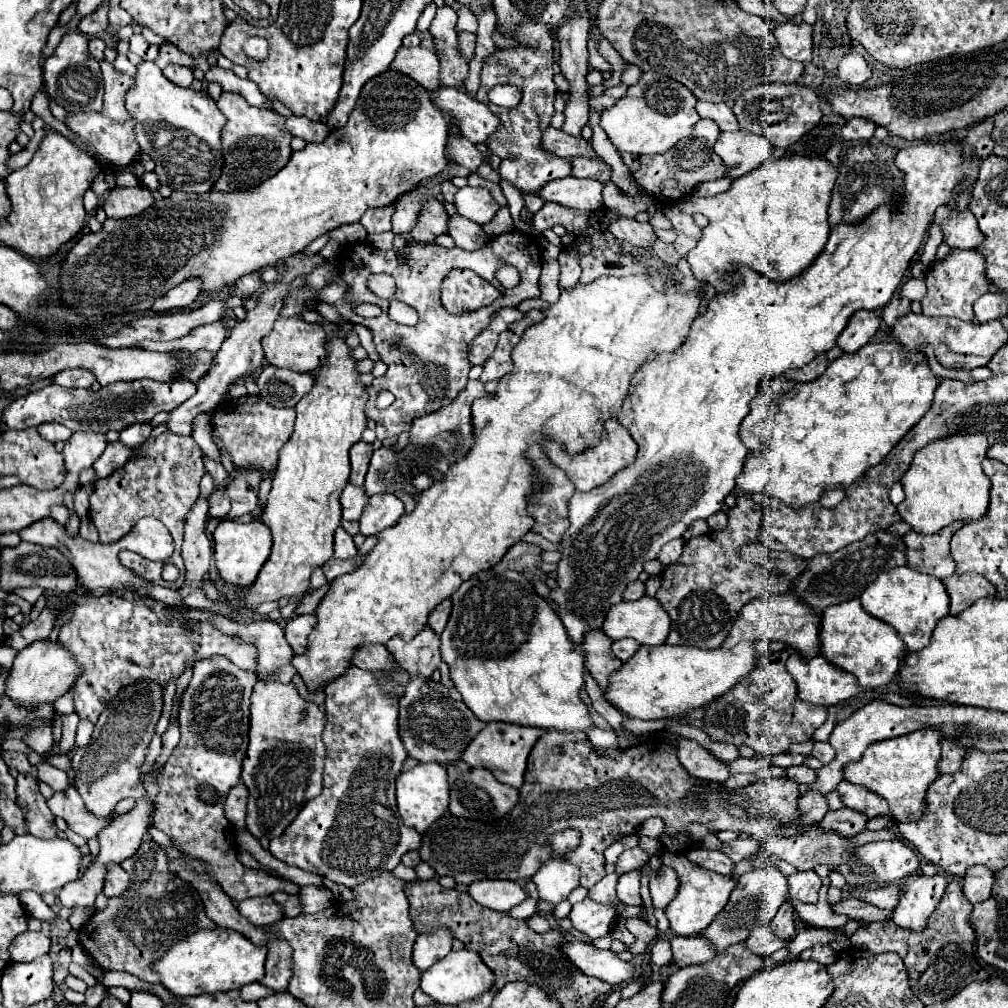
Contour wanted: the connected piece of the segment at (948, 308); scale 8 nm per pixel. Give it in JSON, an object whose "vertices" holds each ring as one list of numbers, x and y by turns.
{"vertices":[[952,250,944,262,928,268,925,280,928,294,922,300,922,314,926,316,954,316,964,322,974,320,972,304,976,298,990,290,988,278,984,276,984,258,976,250]]}

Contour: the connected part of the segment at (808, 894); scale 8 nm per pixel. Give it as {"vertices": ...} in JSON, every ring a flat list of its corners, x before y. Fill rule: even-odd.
{"vertices":[[806,870,806,872,790,874,788,876,788,886,790,886,790,896,792,898,796,898,800,902,806,902,806,904,816,904,822,880,814,870]]}

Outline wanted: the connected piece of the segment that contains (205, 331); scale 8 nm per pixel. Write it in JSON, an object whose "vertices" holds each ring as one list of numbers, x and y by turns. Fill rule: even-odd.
{"vertices":[[214,322,214,324,208,324,204,328,194,328,188,336,184,336,180,340,172,340,172,342,144,342,144,344,140,344,140,348,156,350,156,352,208,350,208,352,216,354,220,350,224,338,226,338,224,324,222,322]]}

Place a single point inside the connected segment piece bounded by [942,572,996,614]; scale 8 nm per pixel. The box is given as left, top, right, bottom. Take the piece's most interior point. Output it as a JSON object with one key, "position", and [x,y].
{"position":[963,589]}

